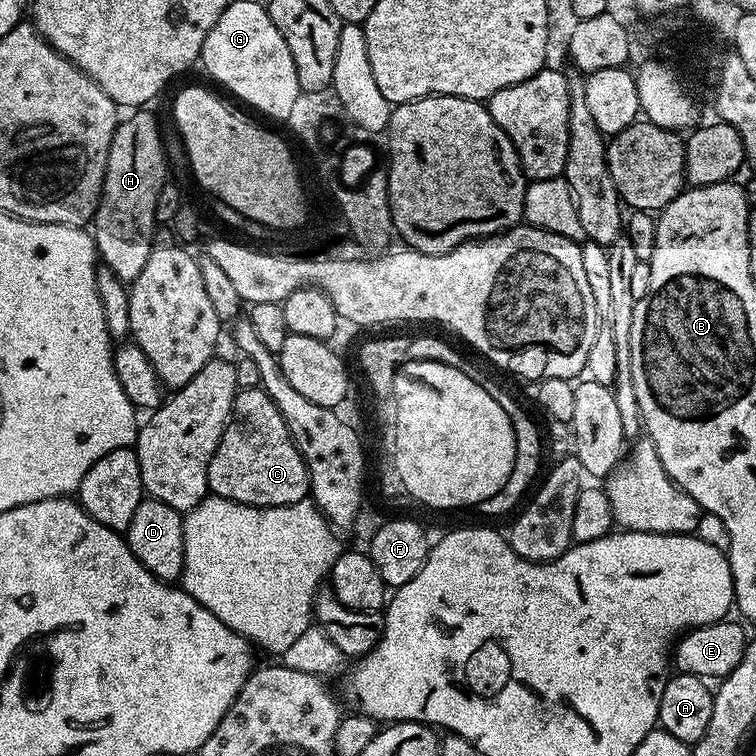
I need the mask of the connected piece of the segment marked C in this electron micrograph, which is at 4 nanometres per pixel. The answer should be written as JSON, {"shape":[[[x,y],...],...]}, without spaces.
{"shape":[[[262,387],[237,391],[232,416],[210,458],[208,490],[213,496],[221,496],[239,504],[253,504],[255,508],[297,504],[309,495],[307,466],[278,406]]]}

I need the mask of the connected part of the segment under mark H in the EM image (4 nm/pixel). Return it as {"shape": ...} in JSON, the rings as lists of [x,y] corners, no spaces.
{"shape":[[[136,110],[129,116],[132,116],[129,120],[121,119],[116,125],[108,151],[100,204],[90,228],[99,263],[123,282],[138,278],[142,266],[146,266],[146,258],[150,258],[154,247],[152,231],[158,228],[154,206],[166,183],[164,148],[160,145],[160,128],[155,118],[148,110]]]}

